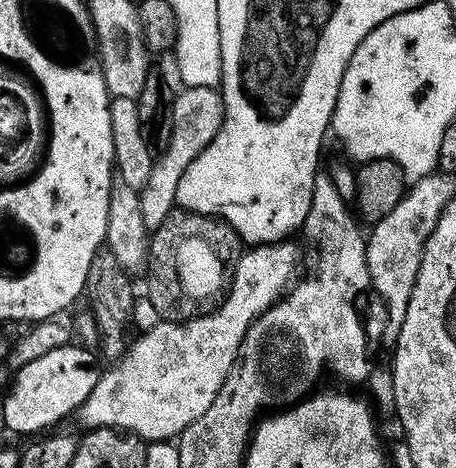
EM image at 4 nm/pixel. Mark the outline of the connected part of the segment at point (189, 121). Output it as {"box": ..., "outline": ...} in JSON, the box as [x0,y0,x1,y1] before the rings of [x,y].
{"box":[139,86,225,229],"outline":[[[195,86],[182,87],[173,97],[173,133],[164,153],[153,161],[151,178],[147,178],[147,186],[139,191],[141,194],[141,210],[146,229],[158,228],[174,211],[177,198],[179,178],[183,178],[183,170],[195,162],[195,158],[215,138],[225,111],[221,101],[221,93],[217,88]]]}

